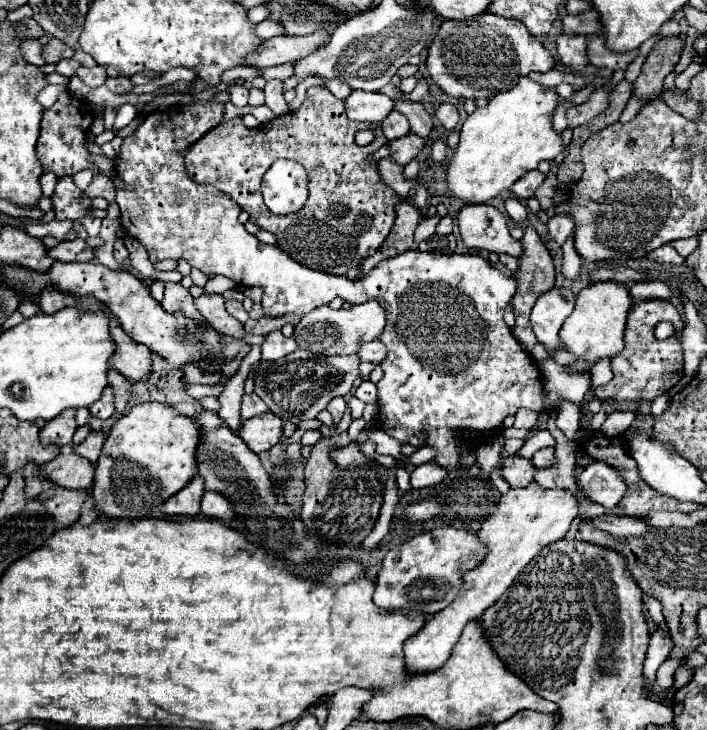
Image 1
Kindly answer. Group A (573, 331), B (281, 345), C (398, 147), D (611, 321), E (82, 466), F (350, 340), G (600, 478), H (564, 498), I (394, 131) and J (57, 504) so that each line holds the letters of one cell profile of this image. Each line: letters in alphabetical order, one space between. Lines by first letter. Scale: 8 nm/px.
A D
B
C
E
F
G
H
I
J

